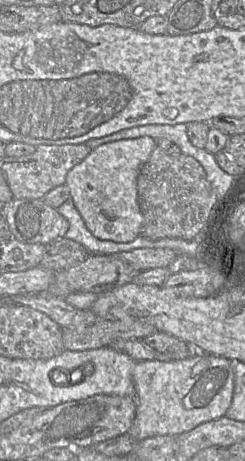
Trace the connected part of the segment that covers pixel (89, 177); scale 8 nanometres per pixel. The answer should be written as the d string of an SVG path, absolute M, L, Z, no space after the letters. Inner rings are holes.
M149 136L100 145L67 174L65 184L87 229L97 238L126 243L141 234L144 217L138 202L137 179L156 146Z

